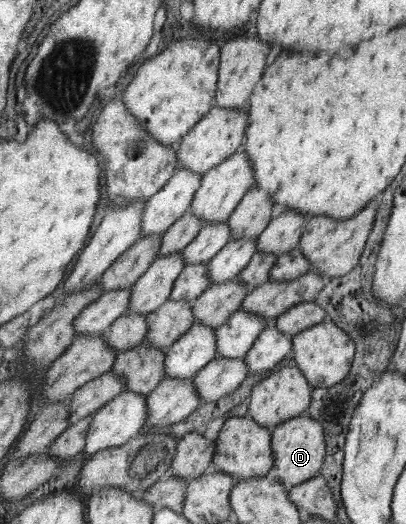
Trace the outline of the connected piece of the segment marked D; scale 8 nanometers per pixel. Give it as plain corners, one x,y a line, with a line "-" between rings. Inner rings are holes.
306,414
284,422
273,429
272,451
275,451
277,478
290,492
293,487
310,481
320,473
326,459
324,426

